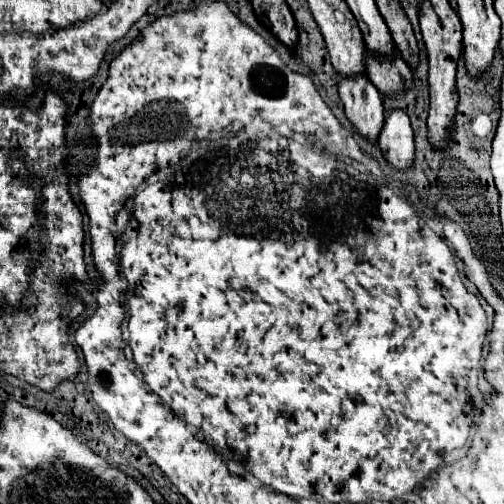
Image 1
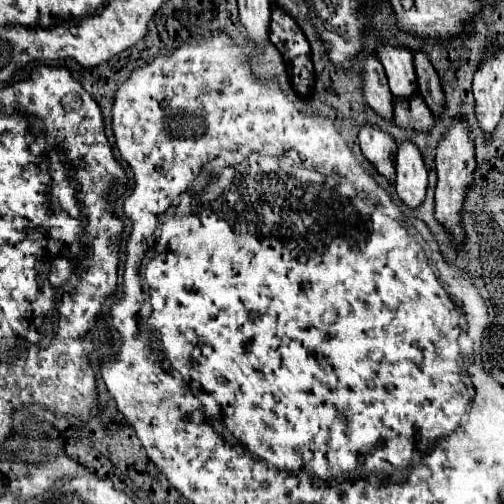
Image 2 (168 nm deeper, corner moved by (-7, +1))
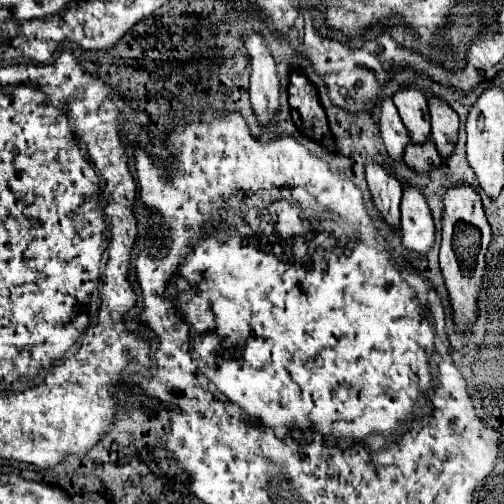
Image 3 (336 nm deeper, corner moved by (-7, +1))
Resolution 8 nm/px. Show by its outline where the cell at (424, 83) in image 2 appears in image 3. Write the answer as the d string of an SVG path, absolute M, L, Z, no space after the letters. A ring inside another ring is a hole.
M430 98L430 116L432 116L432 142L442 158L448 158L454 152L458 142L458 116L442 100Z

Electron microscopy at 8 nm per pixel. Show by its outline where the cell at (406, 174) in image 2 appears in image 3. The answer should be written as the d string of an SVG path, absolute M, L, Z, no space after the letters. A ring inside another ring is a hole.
M404 188L402 194L402 244L406 250L416 252L420 256L426 256L434 246L434 222L430 216L430 208L426 204L426 198L418 188Z

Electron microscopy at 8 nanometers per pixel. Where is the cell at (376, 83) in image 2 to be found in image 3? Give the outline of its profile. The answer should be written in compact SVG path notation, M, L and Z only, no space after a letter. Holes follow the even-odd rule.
M392 100L382 102L382 114L380 114L380 134L384 140L384 146L388 150L388 156L392 160L402 160L404 148L410 144L408 132L400 120L400 114Z

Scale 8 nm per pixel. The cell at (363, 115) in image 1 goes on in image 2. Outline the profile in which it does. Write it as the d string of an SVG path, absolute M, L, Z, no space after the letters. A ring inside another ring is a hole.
M362 124L358 134L360 150L366 160L370 160L380 174L384 174L390 182L394 182L396 170L394 170L394 158L396 158L396 140L382 132L376 124Z

